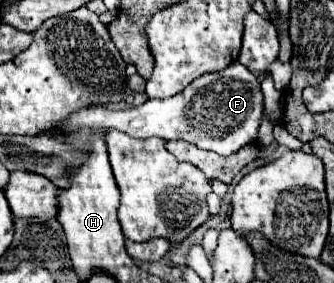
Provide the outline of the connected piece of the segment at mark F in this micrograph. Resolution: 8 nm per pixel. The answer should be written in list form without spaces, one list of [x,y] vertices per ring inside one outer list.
[[[234,62],[232,66],[220,72],[210,72],[196,78],[176,96],[164,100],[146,100],[138,108],[128,108],[120,112],[110,112],[106,106],[82,108],[80,112],[72,114],[52,134],[64,136],[64,134],[74,134],[82,128],[94,128],[94,130],[116,128],[134,138],[158,136],[164,140],[186,140],[186,142],[194,142],[198,148],[214,150],[220,156],[230,156],[242,146],[256,140],[262,114],[264,114],[264,96],[258,78],[246,66]]]

